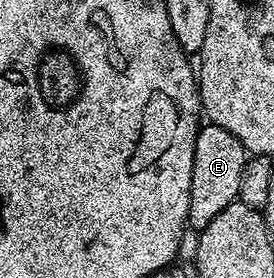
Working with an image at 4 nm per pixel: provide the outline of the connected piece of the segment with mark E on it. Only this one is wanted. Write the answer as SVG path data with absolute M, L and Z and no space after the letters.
M207 122L200 127L197 142L193 150L193 182L191 183L191 205L187 223L192 229L201 230L225 210L225 206L236 203L241 190L241 173L245 171L245 162L249 153L243 149L241 142L221 130L221 126Z

